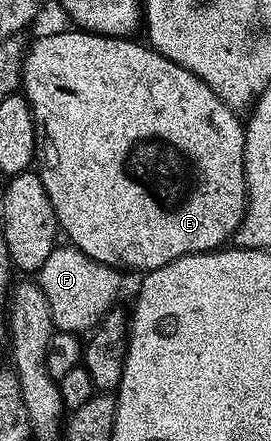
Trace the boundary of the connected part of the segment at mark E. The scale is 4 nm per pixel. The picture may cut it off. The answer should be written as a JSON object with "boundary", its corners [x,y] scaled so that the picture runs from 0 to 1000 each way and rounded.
{"boundary":[[[255,63],[269,68],[225,68],[214,77],[166,77],[137,98],[111,102],[92,118],[92,161],[77,166],[77,190],[85,211],[111,240],[122,243],[122,279],[137,283],[137,317],[144,324],[144,392],[159,408],[159,426],[173,426],[173,444],[188,454],[188,472],[203,472],[203,490],[210,508],[229,533],[240,531],[251,546],[284,567],[306,569],[336,590],[351,590],[365,599],[395,599],[428,608],[435,615],[465,617],[461,612],[520,612],[517,617],[546,617],[554,612],[583,612],[601,608],[601,599],[631,599],[631,590],[661,590],[694,576],[768,576],[804,562],[827,560],[849,546],[889,512],[889,501],[904,494],[908,481],[908,422],[900,399],[900,331],[904,331],[904,293],[897,277],[875,268],[878,252],[845,243],[801,211],[764,190],[749,190],[749,181],[734,181],[734,172],[720,172],[705,163],[690,163],[690,154],[675,154],[661,145],[646,145],[631,136],[616,136],[576,113],[546,102],[517,104],[506,95],[476,95],[472,84],[410,86],[395,77],[351,77],[295,63]]]}

